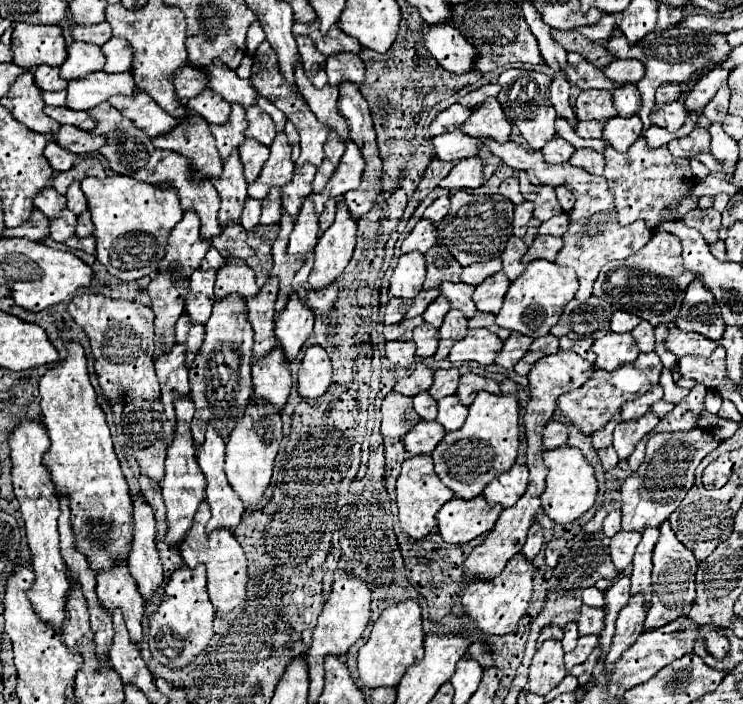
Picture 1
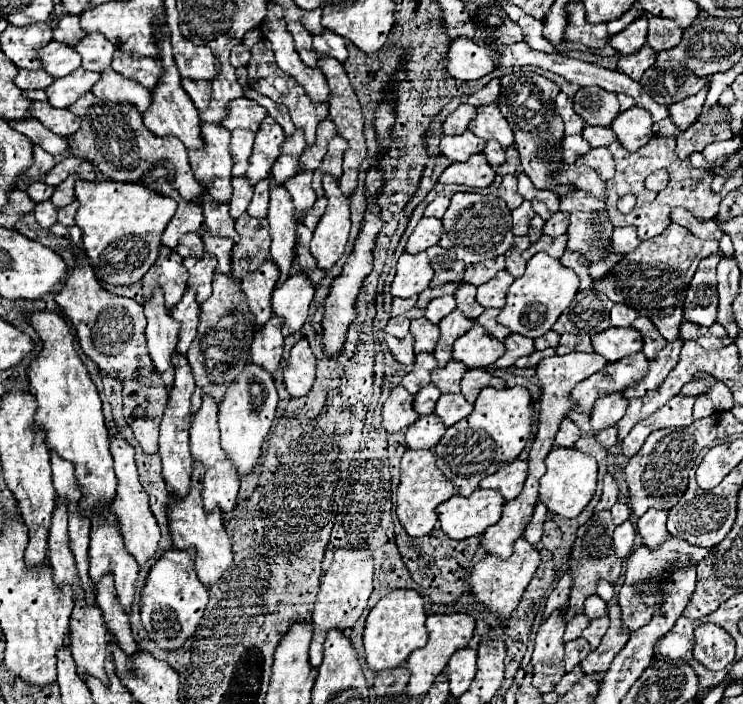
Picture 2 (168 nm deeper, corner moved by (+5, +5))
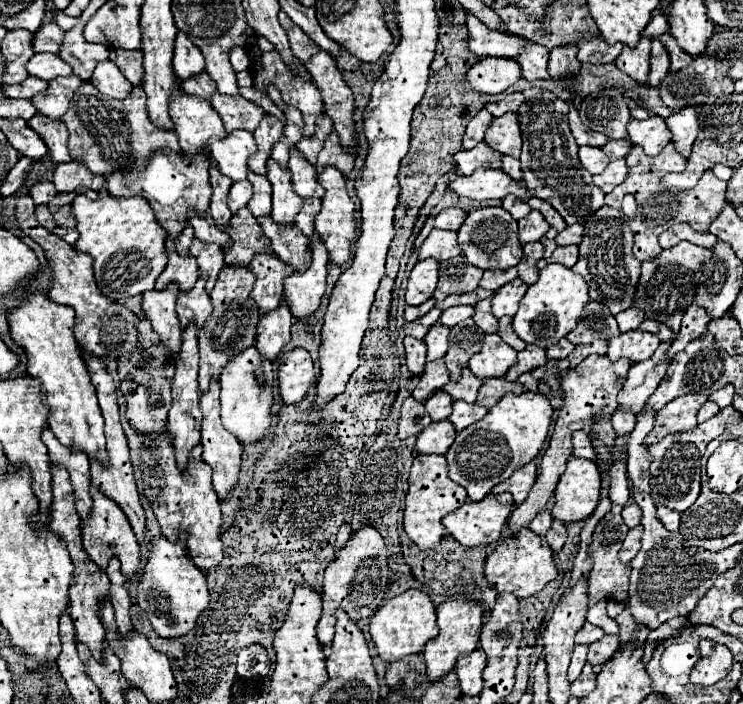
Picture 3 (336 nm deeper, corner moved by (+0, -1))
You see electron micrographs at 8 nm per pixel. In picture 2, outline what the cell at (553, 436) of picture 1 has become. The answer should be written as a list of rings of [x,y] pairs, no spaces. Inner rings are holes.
[[[566,417],[560,423],[560,429],[558,429],[556,439],[554,439],[554,447],[574,447],[578,437],[580,437],[580,429]]]

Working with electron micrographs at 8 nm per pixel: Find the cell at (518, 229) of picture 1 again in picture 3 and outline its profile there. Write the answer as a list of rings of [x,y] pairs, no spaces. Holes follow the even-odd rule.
[[[531,211],[527,217],[519,221],[519,241],[523,245],[541,241],[541,237],[549,231],[549,227],[551,225],[545,221],[545,217],[539,211]]]

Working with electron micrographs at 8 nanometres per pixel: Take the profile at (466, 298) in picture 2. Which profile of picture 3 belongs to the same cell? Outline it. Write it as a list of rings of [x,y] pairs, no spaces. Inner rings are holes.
[[[483,299],[483,303],[475,305],[475,315],[473,321],[485,331],[485,333],[497,333],[497,323],[499,319],[491,315],[491,299]]]

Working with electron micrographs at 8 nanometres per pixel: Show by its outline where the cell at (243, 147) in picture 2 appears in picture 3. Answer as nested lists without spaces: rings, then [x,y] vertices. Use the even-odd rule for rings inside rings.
[[[231,131],[225,137],[211,137],[209,149],[223,175],[233,181],[247,177],[247,159],[255,153],[255,141],[249,131]]]

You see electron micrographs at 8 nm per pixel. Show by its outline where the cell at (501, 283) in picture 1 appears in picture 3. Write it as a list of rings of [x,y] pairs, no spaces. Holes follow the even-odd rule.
[[[515,279],[507,285],[503,285],[495,297],[491,299],[493,307],[491,307],[491,313],[495,317],[505,317],[505,315],[515,315],[517,313],[517,307],[519,307],[519,301],[523,299],[523,295],[527,293],[527,283],[521,281],[521,279]]]

